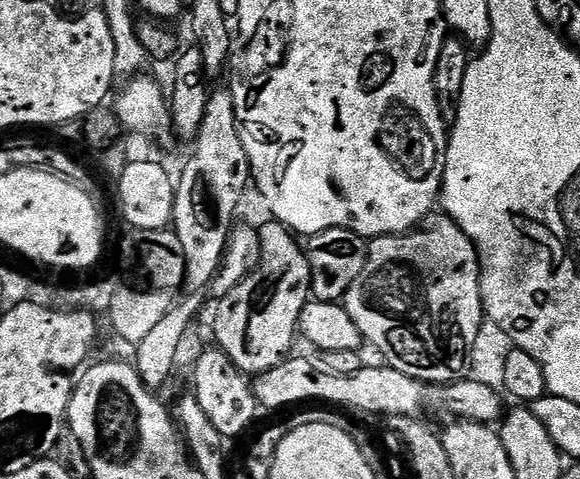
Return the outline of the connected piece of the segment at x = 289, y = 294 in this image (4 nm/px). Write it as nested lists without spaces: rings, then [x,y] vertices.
[[[268,222],[260,225],[259,235],[261,238],[261,256],[257,260],[252,272],[235,290],[231,290],[225,296],[216,301],[217,313],[213,316],[213,336],[216,347],[226,352],[236,368],[250,377],[256,378],[261,373],[279,366],[285,360],[290,359],[293,348],[293,339],[299,336],[301,312],[311,299],[309,291],[309,257],[306,249],[301,248],[298,237],[290,232],[280,222]]]

